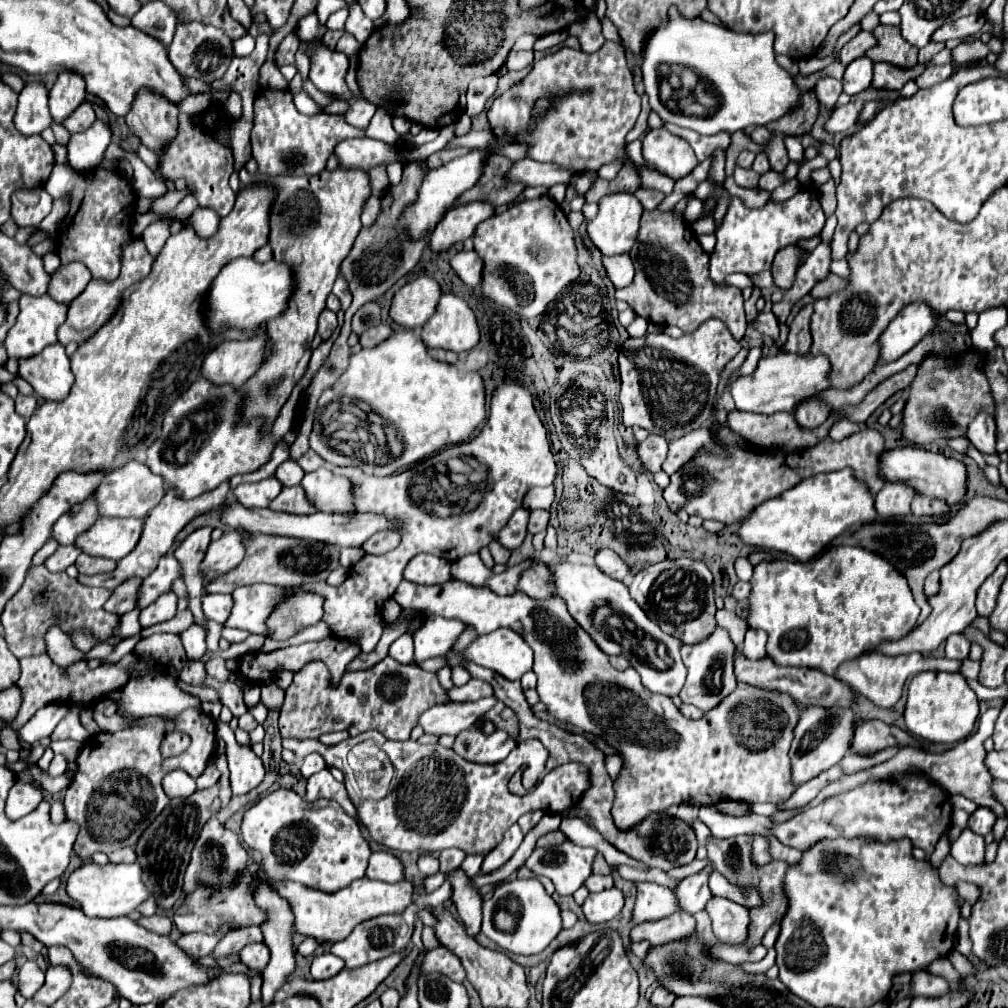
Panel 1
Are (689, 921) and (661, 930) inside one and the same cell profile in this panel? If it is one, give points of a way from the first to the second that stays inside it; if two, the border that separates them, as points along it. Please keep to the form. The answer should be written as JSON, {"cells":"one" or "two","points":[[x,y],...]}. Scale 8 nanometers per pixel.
{"cells":"one","points":[[676,928]]}

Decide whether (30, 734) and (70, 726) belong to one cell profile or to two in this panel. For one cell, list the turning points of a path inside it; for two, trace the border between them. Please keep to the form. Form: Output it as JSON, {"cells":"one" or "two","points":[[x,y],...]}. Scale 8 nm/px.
{"cells":"two","points":[[50,737],[50,735],[53,733],[53,730],[55,730],[55,728],[57,727],[57,724],[69,713],[70,706]]}

